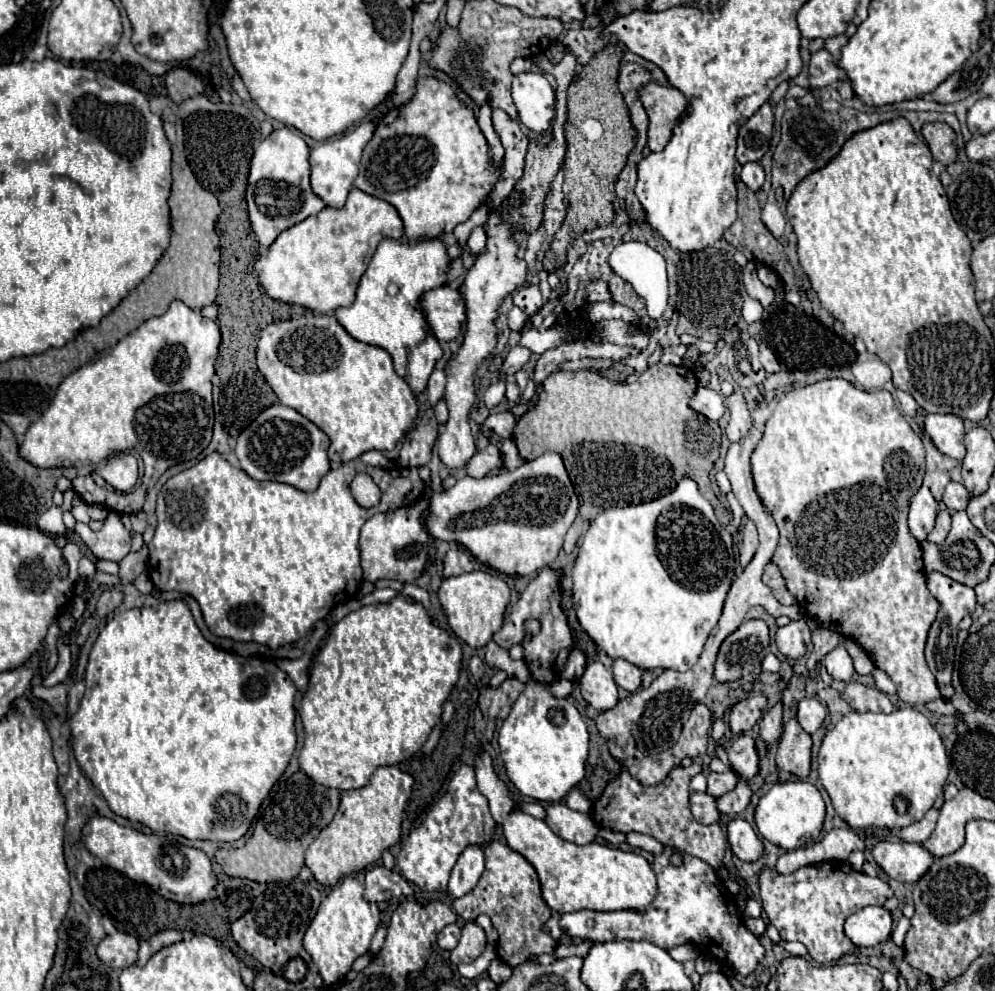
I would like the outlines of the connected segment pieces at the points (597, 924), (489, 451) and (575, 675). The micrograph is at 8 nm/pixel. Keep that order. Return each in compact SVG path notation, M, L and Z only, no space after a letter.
M664 847L662 855L654 857L654 873L658 879L658 895L652 901L650 909L644 913L636 911L574 911L564 913L558 919L560 929L578 939L592 939L596 943L602 941L650 941L662 949L672 949L676 945L694 943L702 953L708 953L712 959L728 963L740 975L750 975L758 967L764 957L764 947L758 937L752 935L742 917L736 903L736 897L726 889L724 881L716 875L716 871L704 861L686 855L680 867L670 865L670 847Z
M488 445L486 449L478 451L472 461L468 463L468 475L474 479L482 479L486 477L490 471L494 469L502 469L502 459L500 459L500 451L494 445Z
M574 649L566 661L566 669L562 677L570 681L578 681L584 675L584 669L586 669L586 655L580 649Z

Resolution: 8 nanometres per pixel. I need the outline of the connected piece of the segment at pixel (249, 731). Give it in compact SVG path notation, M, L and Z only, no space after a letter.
M180 599L160 601L158 605L152 605L152 607L140 607L140 609L116 613L100 629L100 635L90 651L84 681L86 681L86 693L80 701L80 709L70 719L74 757L82 767L82 771L88 775L88 779L94 783L94 787L104 795L104 799L108 801L110 809L116 815L126 817L130 821L138 821L150 827L152 831L182 835L186 839L238 841L252 825L252 819L256 817L262 801L268 797L272 785L286 771L292 759L292 753L296 749L296 727L294 727L296 687L292 679L270 661L256 659L256 657L246 657L244 661L234 653L216 649L210 641L202 637L188 605Z

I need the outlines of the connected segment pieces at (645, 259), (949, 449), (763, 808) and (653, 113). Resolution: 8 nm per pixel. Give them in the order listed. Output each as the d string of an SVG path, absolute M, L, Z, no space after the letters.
M638 241L620 243L610 253L608 265L618 277L628 281L632 285L632 289L644 299L646 311L650 317L662 317L662 313L666 309L666 301L668 301L668 279L666 279L666 261L658 251L654 251L646 243L638 243Z
M926 415L924 429L932 437L938 451L946 457L964 459L964 421L956 415Z
M788 781L788 783L776 783L764 797L760 797L756 807L756 825L760 835L784 849L800 849L814 841L824 823L824 799L820 791L808 783L808 781Z
M658 83L642 87L640 99L650 117L648 147L650 151L662 151L672 137L674 123L686 115L688 99L678 89L668 89Z

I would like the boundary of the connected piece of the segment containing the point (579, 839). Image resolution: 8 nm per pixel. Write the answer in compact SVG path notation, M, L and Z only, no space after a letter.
M564 803L548 805L544 821L556 835L560 835L576 845L592 843L598 833L598 827L590 815L572 811Z

